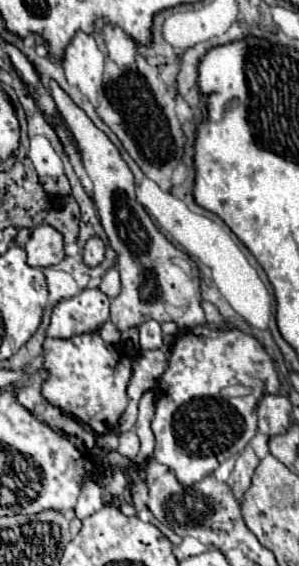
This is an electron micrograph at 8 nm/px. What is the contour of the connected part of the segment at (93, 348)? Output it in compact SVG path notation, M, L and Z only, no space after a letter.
M85 333L75 335L71 339L51 339L47 337L43 341L43 371L47 371L47 379L41 383L41 395L61 411L73 415L75 419L83 419L85 425L89 425L97 435L113 431L121 413L127 407L127 383L133 371L133 357L119 357L119 349L109 349L101 341L99 333Z

